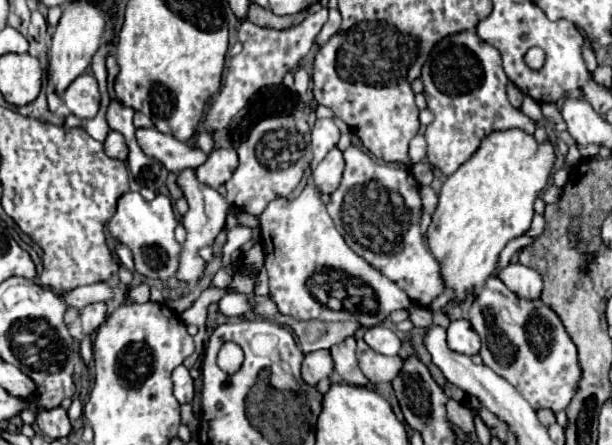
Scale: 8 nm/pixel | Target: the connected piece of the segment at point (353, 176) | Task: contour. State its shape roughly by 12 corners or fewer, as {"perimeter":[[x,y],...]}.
{"perimeter":[[349,146],[327,204],[355,254],[429,308],[445,290],[409,170]]}

